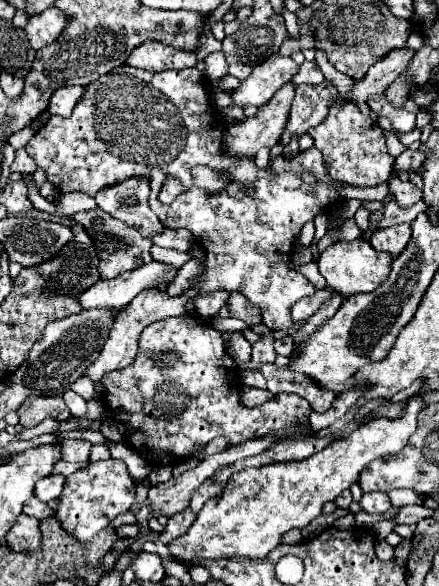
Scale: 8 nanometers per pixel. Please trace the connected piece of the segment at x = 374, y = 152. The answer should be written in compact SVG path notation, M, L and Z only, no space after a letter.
M356 103L332 107L328 117L320 125L308 129L308 133L314 139L314 147L324 155L328 173L336 181L354 187L376 187L390 179L394 157L386 151L386 137L380 125L370 115L364 115Z

